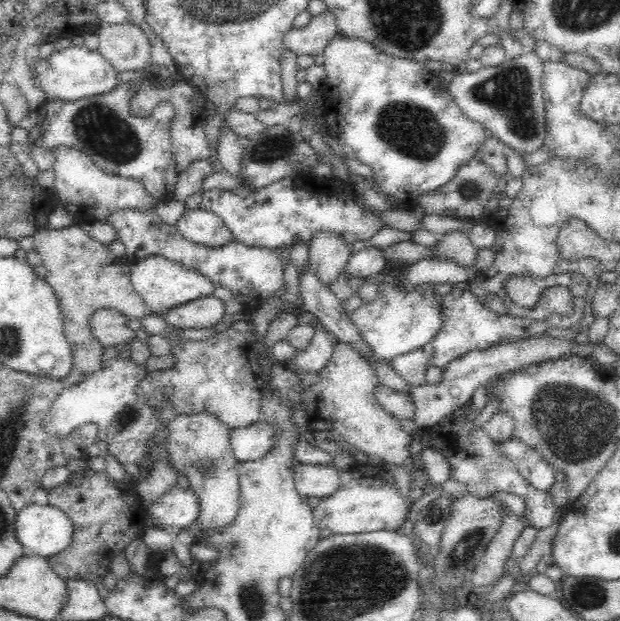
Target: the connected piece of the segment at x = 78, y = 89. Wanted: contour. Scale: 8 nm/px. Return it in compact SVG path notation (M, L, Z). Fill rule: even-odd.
M63 44L48 56L38 58L34 62L27 62L30 77L43 93L45 99L59 98L65 101L74 102L78 98L102 94L112 90L118 83L116 81L117 70L108 63L96 50L90 50L83 45Z

